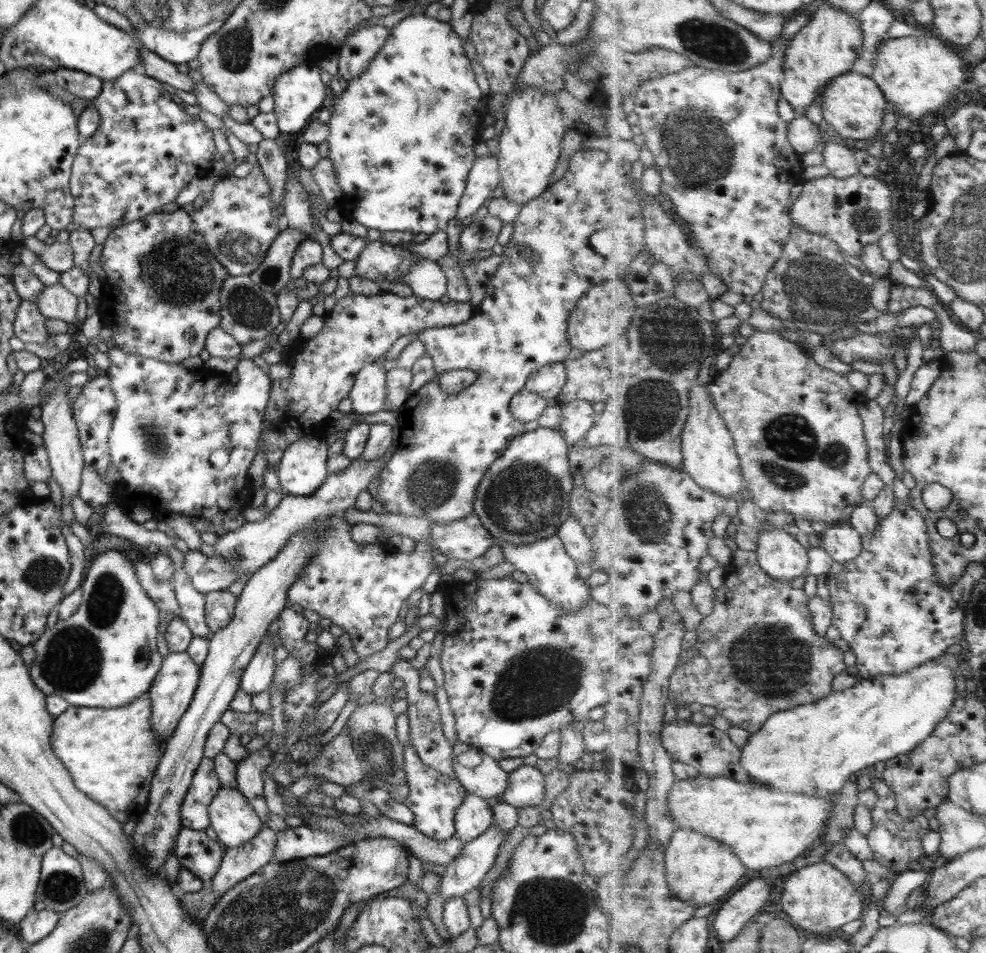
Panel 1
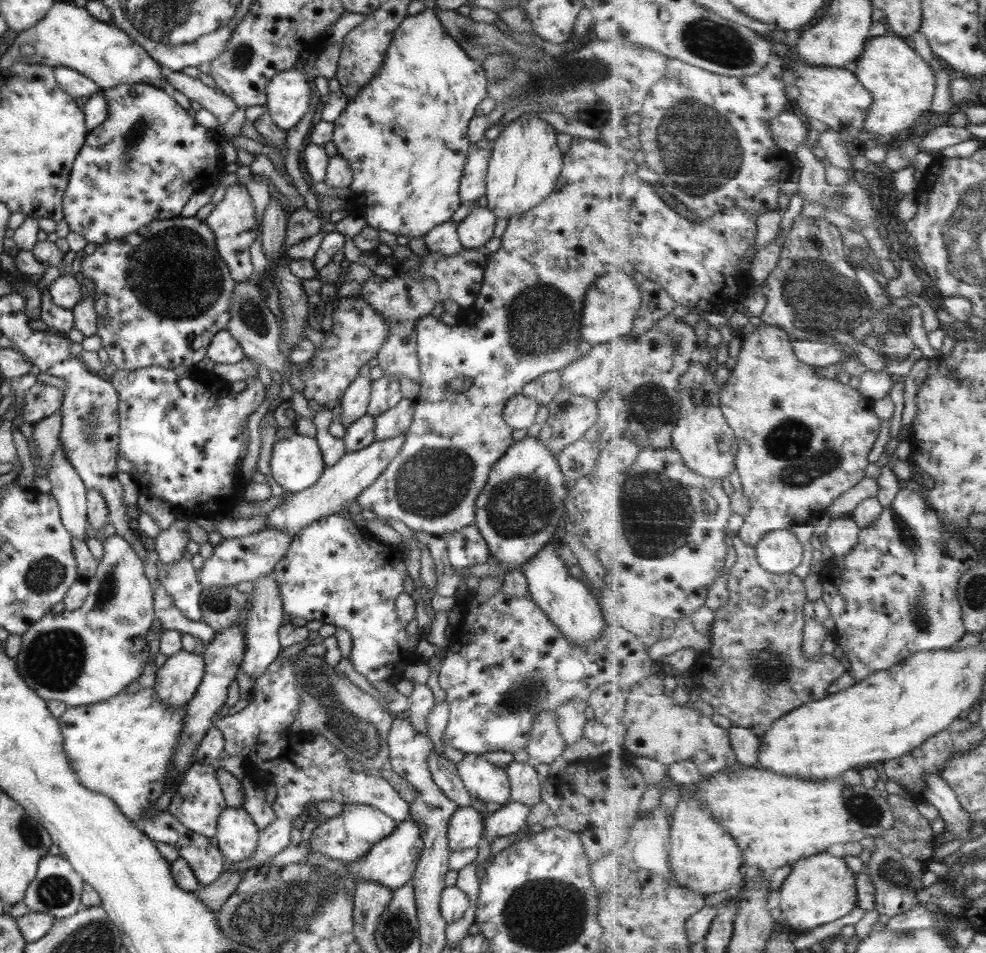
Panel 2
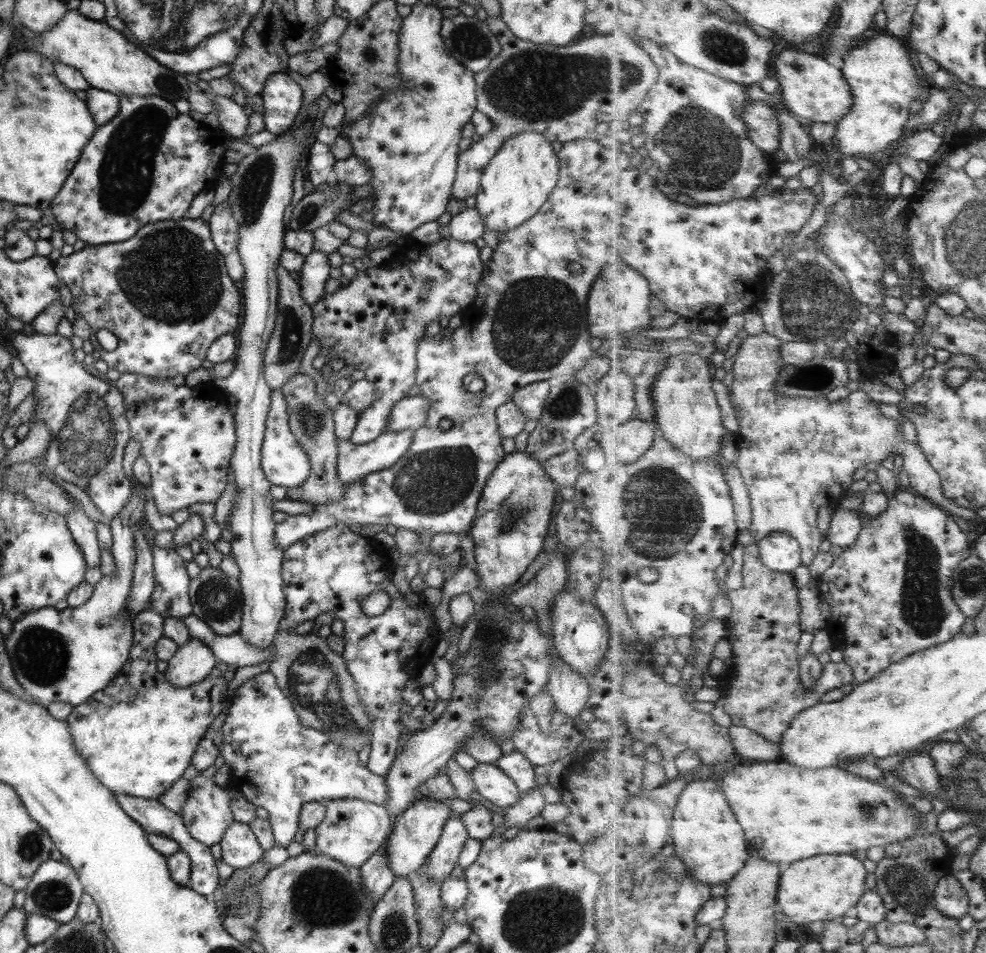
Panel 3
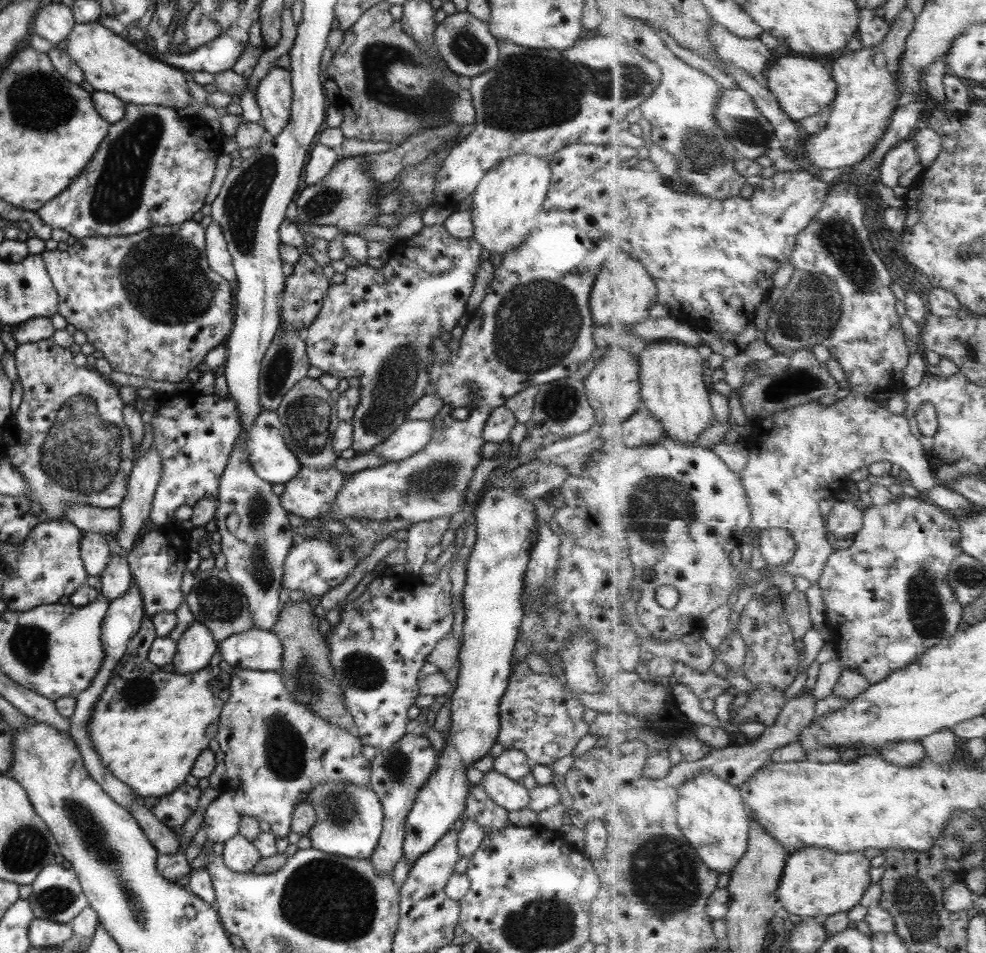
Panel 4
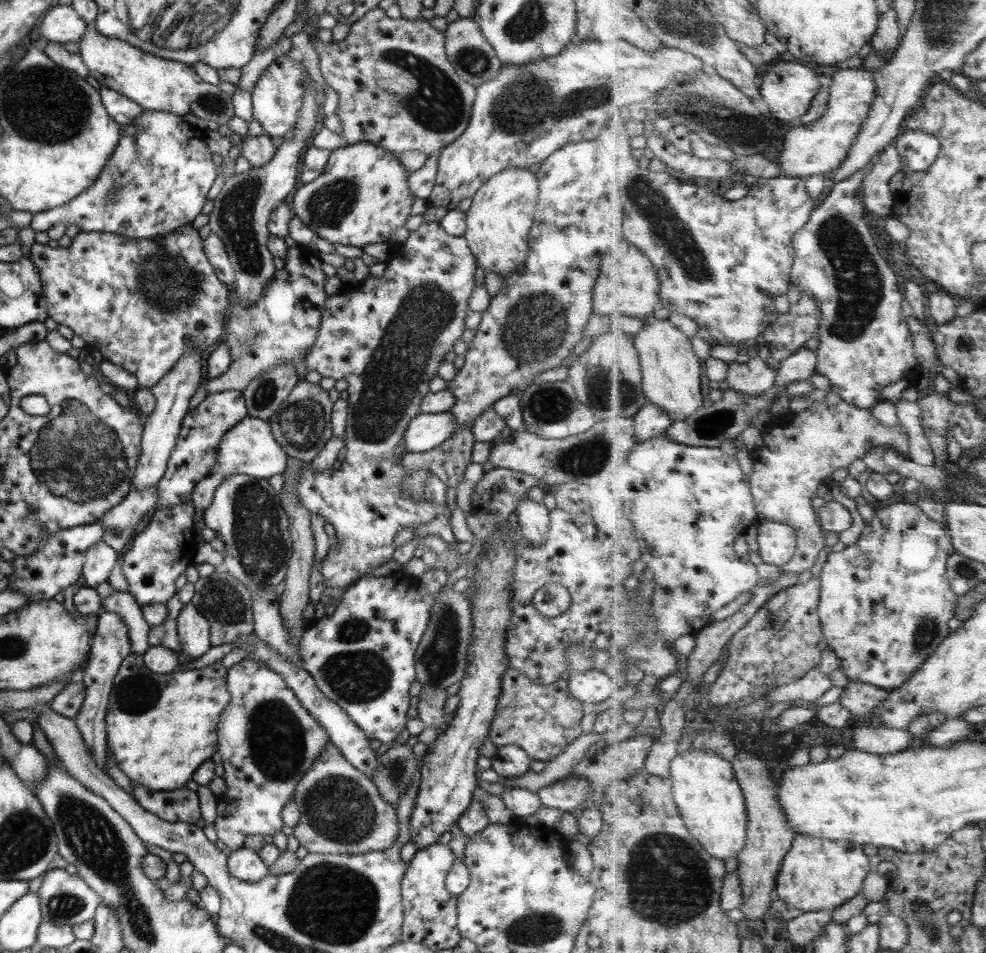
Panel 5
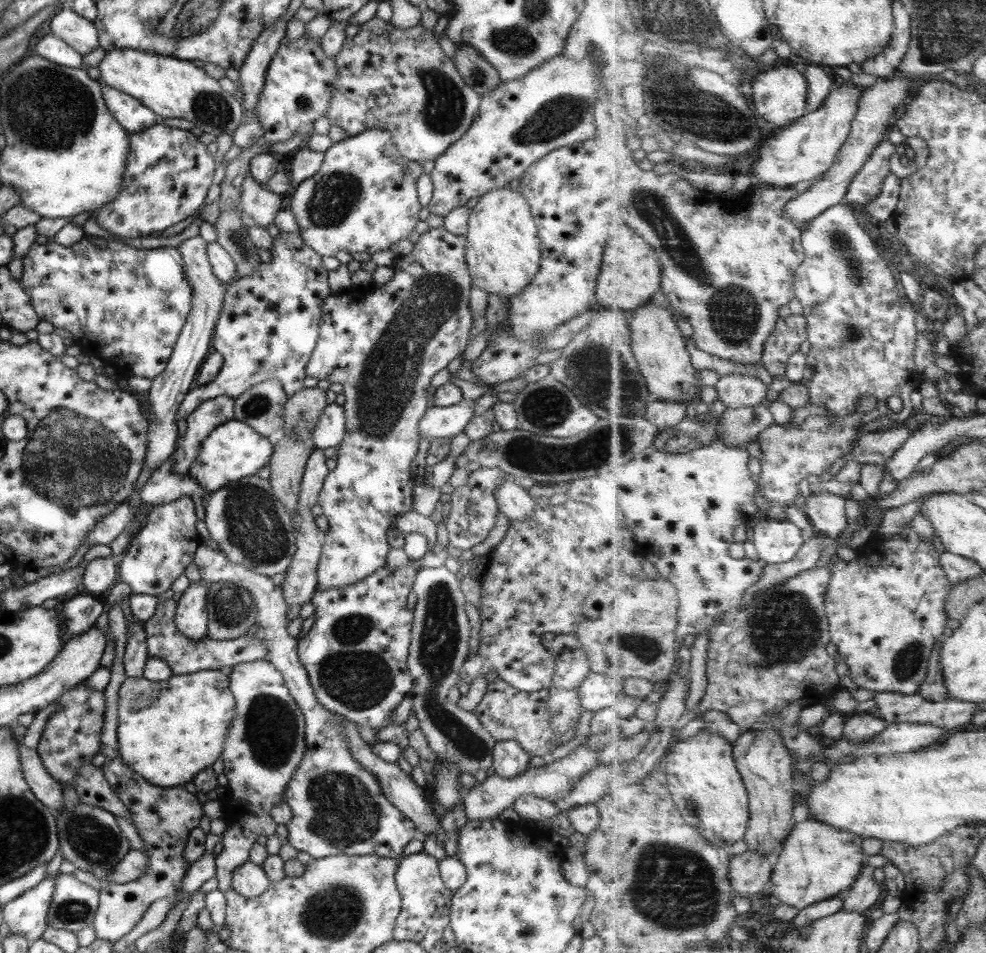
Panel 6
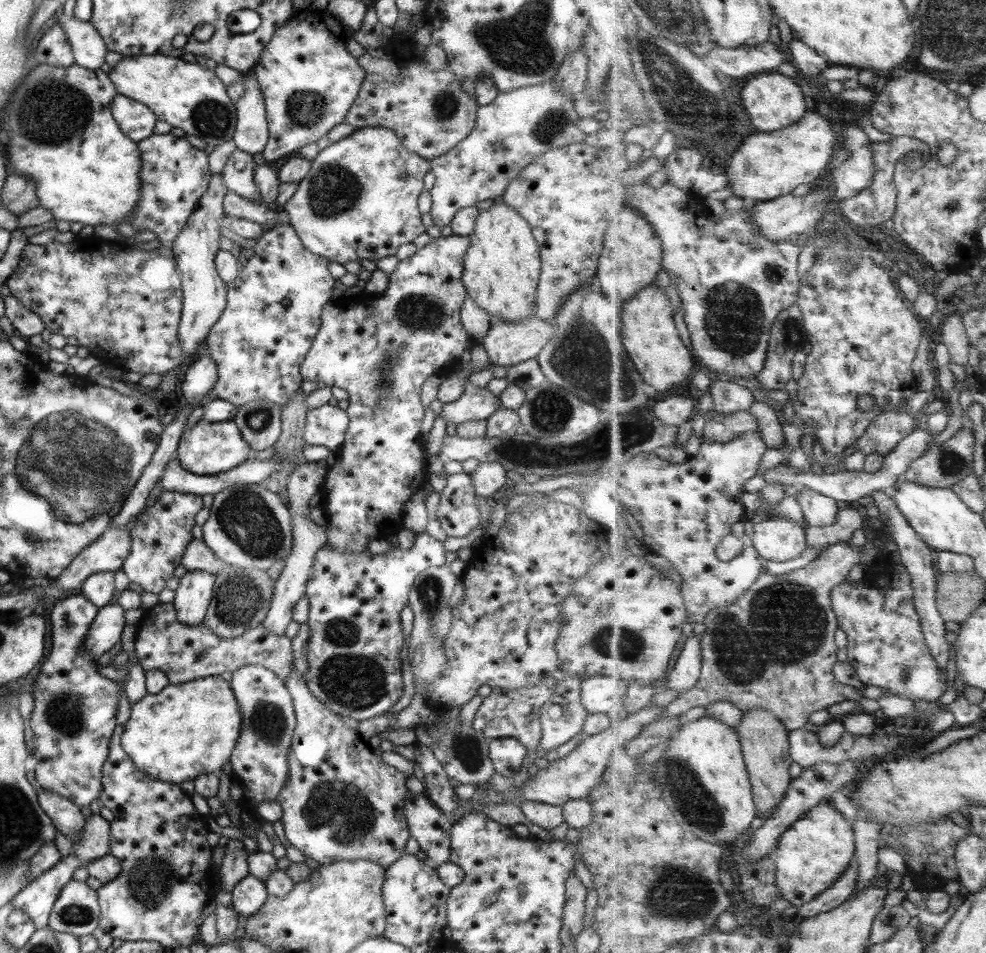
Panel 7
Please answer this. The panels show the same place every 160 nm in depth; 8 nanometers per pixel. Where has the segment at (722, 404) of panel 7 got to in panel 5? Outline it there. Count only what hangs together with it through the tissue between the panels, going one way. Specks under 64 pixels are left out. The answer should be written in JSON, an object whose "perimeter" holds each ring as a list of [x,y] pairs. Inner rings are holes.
{"perimeter":[[[754,357],[744,363],[731,362],[725,381],[729,388],[753,396],[776,386],[777,377],[778,371],[771,369],[767,365],[767,360]]]}

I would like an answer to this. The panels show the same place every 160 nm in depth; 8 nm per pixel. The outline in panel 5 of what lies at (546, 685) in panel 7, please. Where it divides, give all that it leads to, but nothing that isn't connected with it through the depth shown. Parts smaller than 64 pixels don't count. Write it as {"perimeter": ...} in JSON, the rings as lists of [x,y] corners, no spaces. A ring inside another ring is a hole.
{"perimeter":[[[507,667],[500,676],[493,718],[486,737],[494,744],[514,744],[529,755],[530,760],[549,761],[571,744],[581,733],[581,724],[588,721],[590,711],[569,696],[565,677],[541,686],[527,680],[517,669]]]}

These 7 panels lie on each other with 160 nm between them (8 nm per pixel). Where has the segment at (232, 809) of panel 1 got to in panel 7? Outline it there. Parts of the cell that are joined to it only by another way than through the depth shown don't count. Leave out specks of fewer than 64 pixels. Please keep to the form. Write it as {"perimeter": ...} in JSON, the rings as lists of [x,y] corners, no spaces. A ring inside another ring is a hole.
{"perimeter":[[[248,874],[231,891],[231,908],[241,916],[251,916],[268,897],[264,883]]]}

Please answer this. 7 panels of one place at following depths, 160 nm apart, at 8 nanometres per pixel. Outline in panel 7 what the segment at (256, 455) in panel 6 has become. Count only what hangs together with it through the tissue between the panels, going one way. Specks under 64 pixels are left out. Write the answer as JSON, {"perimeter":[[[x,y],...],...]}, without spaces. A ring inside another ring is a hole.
{"perimeter":[[[232,420],[218,423],[197,421],[192,427],[185,426],[181,431],[176,451],[177,462],[185,471],[199,476],[213,476],[219,472],[229,472],[230,468],[236,467],[242,460],[251,458],[249,447],[246,446]]]}

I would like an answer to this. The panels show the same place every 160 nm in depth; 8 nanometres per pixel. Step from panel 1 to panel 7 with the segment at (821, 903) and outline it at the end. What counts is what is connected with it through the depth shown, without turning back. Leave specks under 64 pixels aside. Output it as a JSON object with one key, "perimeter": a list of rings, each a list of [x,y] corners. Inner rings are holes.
{"perimeter":[[[830,801],[814,806],[803,818],[794,822],[778,840],[771,857],[776,864],[777,886],[782,898],[800,910],[805,903],[829,890],[840,876],[855,863],[856,831]]]}

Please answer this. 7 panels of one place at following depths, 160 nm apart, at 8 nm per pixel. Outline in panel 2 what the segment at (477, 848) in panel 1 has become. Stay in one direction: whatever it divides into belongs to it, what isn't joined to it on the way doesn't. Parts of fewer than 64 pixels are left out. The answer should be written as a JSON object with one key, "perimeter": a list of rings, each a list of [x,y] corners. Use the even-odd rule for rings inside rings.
{"perimeter":[[[509,801],[496,810],[491,809],[490,816],[483,821],[484,836],[490,844],[491,838],[503,838],[508,834],[515,834],[526,824],[526,815],[530,811],[529,805]]]}

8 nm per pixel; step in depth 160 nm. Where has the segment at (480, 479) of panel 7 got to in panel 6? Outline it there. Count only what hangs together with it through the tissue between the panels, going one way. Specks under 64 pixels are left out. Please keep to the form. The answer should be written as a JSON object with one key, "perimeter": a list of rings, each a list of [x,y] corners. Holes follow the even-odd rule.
{"perimeter":[[[503,473],[503,480],[497,484],[493,498],[499,513],[504,514],[511,522],[521,522],[531,516],[531,512],[537,507],[534,498],[529,497],[528,492],[509,474]]]}

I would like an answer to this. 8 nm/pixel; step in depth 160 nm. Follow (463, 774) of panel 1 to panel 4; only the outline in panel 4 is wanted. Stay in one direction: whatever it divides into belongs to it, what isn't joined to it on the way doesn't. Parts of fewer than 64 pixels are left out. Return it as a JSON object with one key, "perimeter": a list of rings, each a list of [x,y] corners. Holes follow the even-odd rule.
{"perimeter":[[[489,770],[483,773],[480,783],[489,798],[506,811],[522,812],[529,804],[528,790],[523,787],[521,782],[516,783],[506,776]]]}

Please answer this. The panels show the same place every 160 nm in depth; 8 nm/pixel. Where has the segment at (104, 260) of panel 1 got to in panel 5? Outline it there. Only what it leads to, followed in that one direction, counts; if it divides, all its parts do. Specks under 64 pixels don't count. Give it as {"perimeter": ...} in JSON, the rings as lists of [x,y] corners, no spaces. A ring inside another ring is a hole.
{"perimeter":[[[189,224],[165,235],[137,240],[80,230],[64,248],[33,241],[28,255],[41,283],[45,314],[55,324],[63,324],[80,336],[84,347],[99,352],[103,361],[133,374],[137,386],[148,389],[169,372],[185,351],[197,349],[205,354],[218,343],[217,338],[224,332],[225,310],[231,301],[231,291],[217,280],[205,258],[198,231]]]}

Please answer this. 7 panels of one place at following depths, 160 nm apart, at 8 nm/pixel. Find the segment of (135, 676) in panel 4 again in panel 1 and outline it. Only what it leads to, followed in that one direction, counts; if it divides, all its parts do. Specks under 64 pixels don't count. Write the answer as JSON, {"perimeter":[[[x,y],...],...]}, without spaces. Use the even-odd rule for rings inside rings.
{"perimeter":[[[143,693],[119,708],[73,708],[68,705],[59,716],[53,718],[50,745],[54,756],[71,774],[75,788],[105,807],[120,823],[129,820],[135,822],[144,812],[154,770],[162,754],[163,746],[150,727],[150,716],[150,700]]]}

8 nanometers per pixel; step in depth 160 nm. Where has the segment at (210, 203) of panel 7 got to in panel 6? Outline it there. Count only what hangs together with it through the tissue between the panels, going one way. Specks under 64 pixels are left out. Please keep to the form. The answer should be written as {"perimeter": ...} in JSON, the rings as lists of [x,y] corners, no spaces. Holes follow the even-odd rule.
{"perimeter":[[[199,235],[183,240],[176,249],[180,253],[185,279],[189,281],[188,285],[192,290],[192,299],[169,360],[165,368],[150,380],[150,389],[147,391],[147,400],[151,404],[154,415],[148,423],[148,443],[142,469],[149,468],[151,472],[158,467],[158,464],[161,464],[162,460],[171,456],[171,452],[174,450],[174,442],[177,436],[175,413],[180,400],[193,384],[203,359],[211,349],[213,330],[226,293],[226,286],[217,280],[211,272],[211,265],[206,253],[206,243]]]}

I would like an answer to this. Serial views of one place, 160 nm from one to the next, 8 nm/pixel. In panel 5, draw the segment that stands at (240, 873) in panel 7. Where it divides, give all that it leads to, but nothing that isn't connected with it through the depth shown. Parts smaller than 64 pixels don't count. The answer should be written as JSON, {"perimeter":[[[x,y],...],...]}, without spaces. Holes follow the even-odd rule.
{"perimeter":[[[243,658],[238,663],[235,663],[232,667],[226,669],[226,687],[230,694],[229,704],[223,709],[221,713],[221,720],[217,724],[217,752],[221,754],[221,766],[224,773],[222,779],[225,782],[225,793],[223,796],[216,796],[216,814],[212,819],[214,820],[214,826],[216,830],[217,838],[219,842],[223,842],[231,852],[241,848],[244,844],[245,838],[253,834],[259,836],[272,836],[275,832],[279,832],[283,826],[280,810],[283,808],[287,801],[291,800],[295,785],[301,778],[304,772],[308,771],[308,768],[315,764],[319,760],[319,754],[323,748],[324,742],[328,741],[326,732],[317,724],[316,720],[313,720],[308,712],[299,704],[299,701],[293,694],[292,690],[285,684],[285,681],[276,672],[273,672],[268,666],[263,663],[255,662],[254,660]]]}

